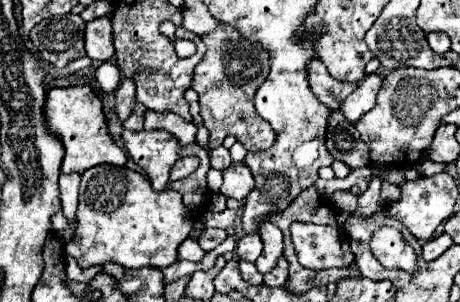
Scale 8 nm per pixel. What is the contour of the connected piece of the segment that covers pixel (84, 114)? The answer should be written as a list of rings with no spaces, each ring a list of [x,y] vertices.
[[[67,86],[67,88],[51,88],[47,92],[47,102],[45,102],[45,114],[47,114],[47,124],[49,128],[61,136],[63,146],[65,146],[65,158],[61,172],[71,174],[71,172],[85,172],[91,166],[99,164],[113,164],[113,166],[125,166],[127,154],[123,148],[119,148],[109,130],[107,130],[107,118],[103,114],[103,104],[101,100],[93,94],[91,86]]]

